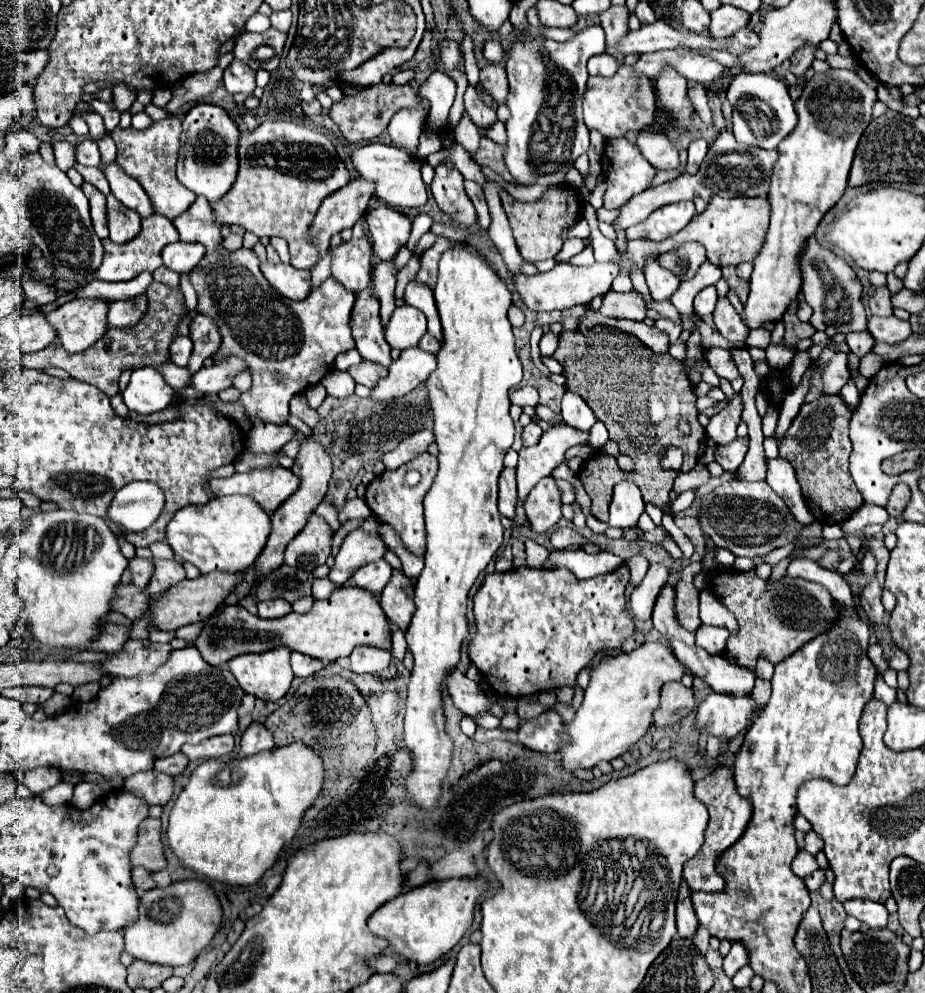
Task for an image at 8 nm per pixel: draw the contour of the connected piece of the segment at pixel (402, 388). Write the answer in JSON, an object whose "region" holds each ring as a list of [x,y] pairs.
{"region":[[[413,346],[401,352],[401,356],[389,366],[389,376],[377,384],[371,392],[373,400],[389,400],[397,396],[405,396],[415,386],[427,380],[427,376],[437,368],[437,356]]]}

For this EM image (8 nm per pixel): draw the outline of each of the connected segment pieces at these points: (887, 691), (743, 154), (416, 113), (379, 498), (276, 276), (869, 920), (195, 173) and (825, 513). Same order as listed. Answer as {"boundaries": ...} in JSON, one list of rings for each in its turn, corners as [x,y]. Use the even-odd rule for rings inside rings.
{"boundaries":[[[[879,674],[879,676],[877,676],[877,680],[875,680],[875,698],[877,698],[877,700],[881,700],[881,702],[885,702],[887,706],[889,706],[889,704],[893,704],[893,702],[897,700],[897,690],[895,690],[895,688],[891,688],[891,686],[887,686],[881,674]]],[[[725,130],[721,132],[721,136],[711,144],[701,168],[697,174],[681,174],[671,182],[665,182],[661,186],[655,188],[647,188],[645,192],[633,196],[627,204],[623,204],[619,208],[619,216],[613,222],[613,228],[621,228],[627,230],[629,226],[639,224],[641,220],[645,220],[653,210],[665,206],[665,204],[673,204],[673,202],[681,202],[681,200],[693,200],[695,196],[701,196],[705,202],[709,202],[709,196],[717,194],[717,196],[725,196],[725,198],[735,198],[735,196],[767,196],[769,190],[769,176],[771,176],[771,168],[773,168],[773,160],[777,160],[777,152],[775,150],[763,150],[763,148],[749,148],[745,144],[739,144],[735,140],[735,136]]],[[[423,100],[421,108],[401,110],[401,112],[397,112],[397,116],[391,118],[387,132],[389,132],[389,136],[397,148],[403,148],[411,154],[417,150],[427,112],[429,112],[429,102]]],[[[429,452],[413,458],[411,462],[403,464],[401,468],[397,470],[387,470],[379,476],[373,478],[373,482],[367,486],[367,494],[365,494],[365,502],[367,506],[371,508],[371,512],[379,518],[381,524],[393,528],[399,538],[403,540],[405,548],[415,554],[415,556],[423,556],[425,554],[425,526],[423,526],[423,498],[427,494],[427,490],[431,488],[435,476],[437,476],[437,468],[439,468],[439,462],[435,456],[431,456]],[[409,468],[415,468],[421,472],[421,482],[417,486],[407,486],[403,476]]],[[[269,260],[261,262],[261,272],[269,280],[269,284],[281,292],[285,298],[303,300],[309,294],[309,270],[297,270],[291,264],[273,264]]],[[[847,900],[843,904],[843,908],[845,908],[845,912],[849,916],[855,916],[857,920],[861,920],[869,928],[885,928],[887,926],[889,912],[887,912],[885,904],[881,904],[881,902],[873,902],[873,900]]],[[[197,104],[183,118],[183,134],[181,134],[181,154],[177,160],[177,178],[179,182],[195,192],[197,196],[207,198],[211,204],[219,202],[225,196],[239,170],[239,128],[233,118],[219,106],[213,104]]],[[[823,394],[819,400],[805,402],[801,406],[797,418],[791,422],[785,438],[779,444],[779,456],[789,460],[795,468],[807,506],[821,524],[841,524],[863,504],[863,498],[849,474],[851,414],[853,410],[839,394]]]]}

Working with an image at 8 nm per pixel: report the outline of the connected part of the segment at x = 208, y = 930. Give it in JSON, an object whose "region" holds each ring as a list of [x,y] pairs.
{"region":[[[183,880],[183,882],[173,882],[167,888],[147,890],[139,898],[139,918],[133,924],[123,928],[125,952],[131,954],[135,960],[143,960],[149,964],[187,966],[213,940],[213,936],[221,924],[221,914],[223,914],[221,904],[219,904],[213,888],[203,880]]]}

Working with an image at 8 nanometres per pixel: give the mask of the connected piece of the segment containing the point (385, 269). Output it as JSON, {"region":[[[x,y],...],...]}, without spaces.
{"region":[[[375,264],[373,268],[373,276],[371,276],[371,296],[375,296],[381,302],[381,324],[383,328],[387,328],[389,318],[393,314],[395,308],[395,264]]]}

